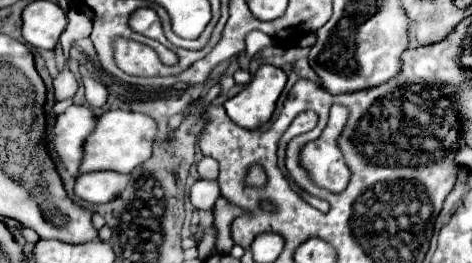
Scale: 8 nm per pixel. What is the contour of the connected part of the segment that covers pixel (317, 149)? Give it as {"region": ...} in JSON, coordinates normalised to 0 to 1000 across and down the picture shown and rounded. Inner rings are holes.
{"region":[[[706,403],[697,471],[684,510],[638,563],[633,624],[655,662],[655,677],[697,722],[697,730],[727,730],[739,692],[739,639],[731,631],[727,586],[714,563],[714,517],[727,494],[735,456],[735,411]]]}

